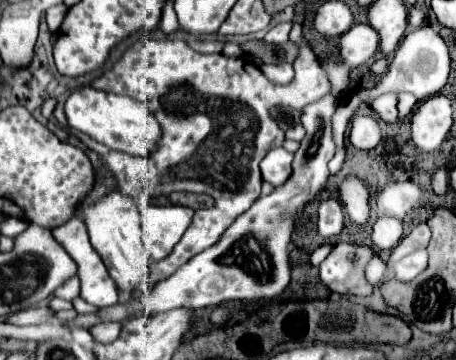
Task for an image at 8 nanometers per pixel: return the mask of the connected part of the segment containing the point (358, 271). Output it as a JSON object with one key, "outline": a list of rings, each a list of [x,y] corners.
{"outline":[[[340,241],[320,263],[320,279],[334,293],[368,297],[370,285],[364,279],[364,265],[372,257],[376,257],[374,249]]]}

